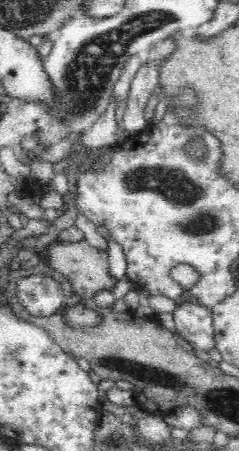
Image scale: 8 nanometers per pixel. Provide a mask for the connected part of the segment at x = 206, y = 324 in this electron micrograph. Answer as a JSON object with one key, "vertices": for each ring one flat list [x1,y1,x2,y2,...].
{"vertices":[[185,304,173,313,176,328,199,354,214,354,212,314,208,308]]}

